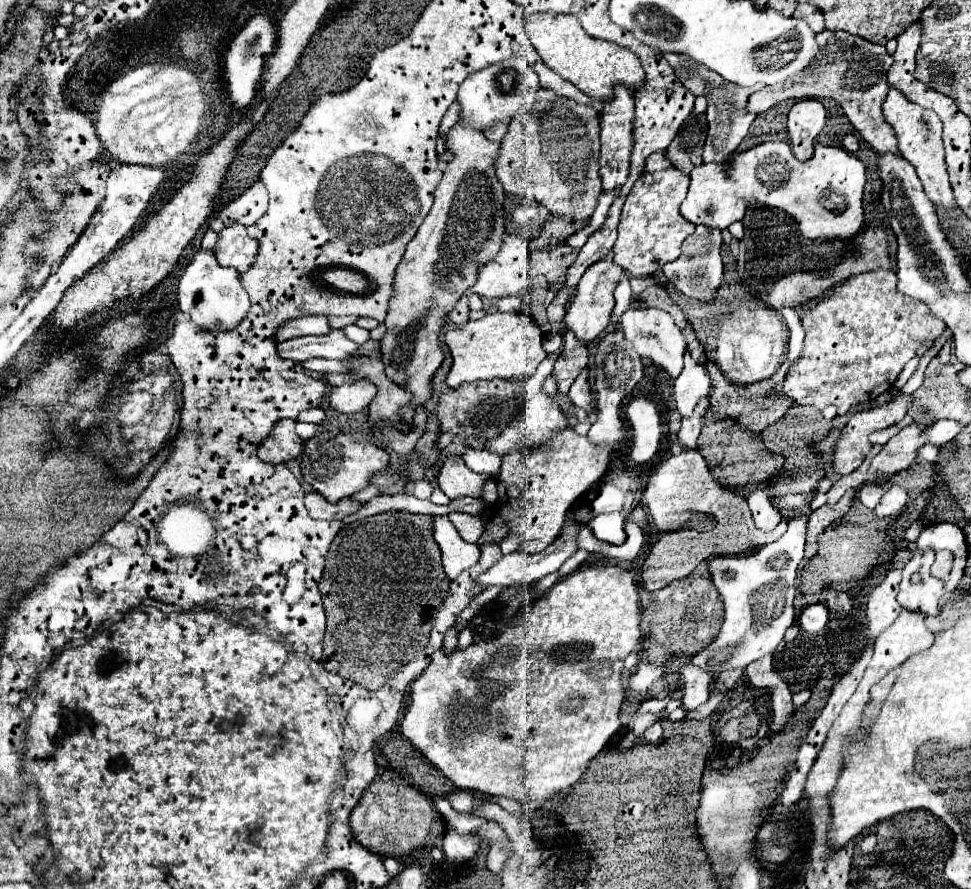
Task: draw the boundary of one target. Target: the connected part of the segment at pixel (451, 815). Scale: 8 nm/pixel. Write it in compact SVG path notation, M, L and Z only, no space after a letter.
M435 797L433 802L446 823L460 835L469 834L485 821L484 818L455 811L444 797Z

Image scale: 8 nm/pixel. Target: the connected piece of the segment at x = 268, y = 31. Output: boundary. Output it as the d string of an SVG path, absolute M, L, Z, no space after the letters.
M255 15L253 19L249 19L247 25L239 31L239 35L233 39L229 51L225 53L223 73L225 73L225 81L227 81L225 87L229 93L229 99L235 107L243 109L255 99L257 87L261 81L261 71L265 65L265 57L273 53L273 47L275 47L275 29L267 15Z

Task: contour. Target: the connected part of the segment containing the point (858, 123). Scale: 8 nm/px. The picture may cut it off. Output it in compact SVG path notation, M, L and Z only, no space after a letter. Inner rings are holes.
M823 31L817 35L819 53L813 63L813 67L807 67L801 75L795 75L787 81L775 83L771 87L763 87L761 91L753 93L747 101L747 111L751 113L763 113L773 103L785 101L785 99L803 99L803 97L829 97L839 101L843 107L847 119L853 123L853 127L859 131L859 135L881 153L893 153L901 157L901 151L897 149L897 135L893 133L893 127L883 119L881 103L889 91L887 85L887 71L893 63L893 57L885 51L883 45L871 43L867 39L861 39L857 35L849 35L845 31Z

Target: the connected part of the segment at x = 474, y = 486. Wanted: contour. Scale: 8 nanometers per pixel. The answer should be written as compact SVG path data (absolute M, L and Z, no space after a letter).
M451 457L449 461L443 463L443 469L439 471L439 487L441 491L449 497L479 497L483 489L483 481L489 479L489 475L483 473L473 473L461 457Z

